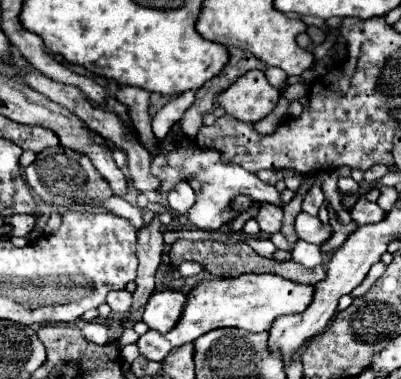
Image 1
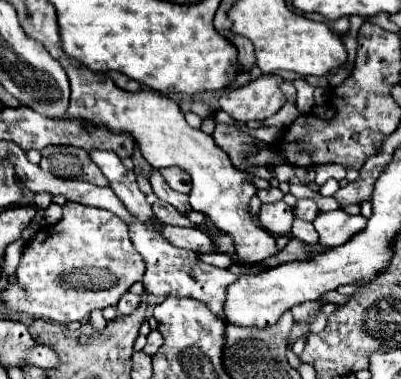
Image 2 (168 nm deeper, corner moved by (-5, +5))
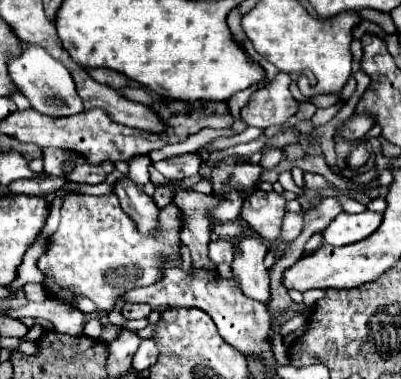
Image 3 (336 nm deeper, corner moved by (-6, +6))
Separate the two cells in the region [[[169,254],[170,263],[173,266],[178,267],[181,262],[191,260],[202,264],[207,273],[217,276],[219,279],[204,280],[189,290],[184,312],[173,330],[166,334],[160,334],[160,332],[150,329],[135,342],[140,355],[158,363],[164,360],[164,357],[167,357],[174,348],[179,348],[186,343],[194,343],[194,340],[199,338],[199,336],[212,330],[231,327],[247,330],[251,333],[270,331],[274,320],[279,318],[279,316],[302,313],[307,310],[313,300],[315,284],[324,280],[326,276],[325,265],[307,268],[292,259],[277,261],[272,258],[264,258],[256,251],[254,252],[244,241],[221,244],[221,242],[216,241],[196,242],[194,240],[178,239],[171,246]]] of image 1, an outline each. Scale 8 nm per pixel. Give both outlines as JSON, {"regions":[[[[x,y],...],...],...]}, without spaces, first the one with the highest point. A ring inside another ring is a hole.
{"regions":[[[[177,240],[174,242],[169,250],[170,263],[173,266],[178,267],[181,262],[192,261],[198,262],[205,267],[205,271],[214,276],[222,278],[237,278],[246,273],[269,273],[277,274],[277,276],[283,276],[288,280],[293,280],[297,283],[305,284],[318,284],[321,280],[324,280],[326,276],[325,265],[316,266],[315,268],[307,268],[302,264],[295,262],[292,259],[288,261],[277,261],[272,258],[264,258],[260,254],[254,252],[254,250],[244,241],[237,243],[225,243],[214,241],[200,241],[194,240]]],[[[246,273],[237,278],[204,280],[187,293],[187,303],[175,328],[166,334],[152,329],[135,342],[140,355],[160,363],[171,350],[220,328],[238,328],[251,333],[270,331],[276,318],[302,313],[312,303],[315,285],[297,283],[269,273]]]]}

